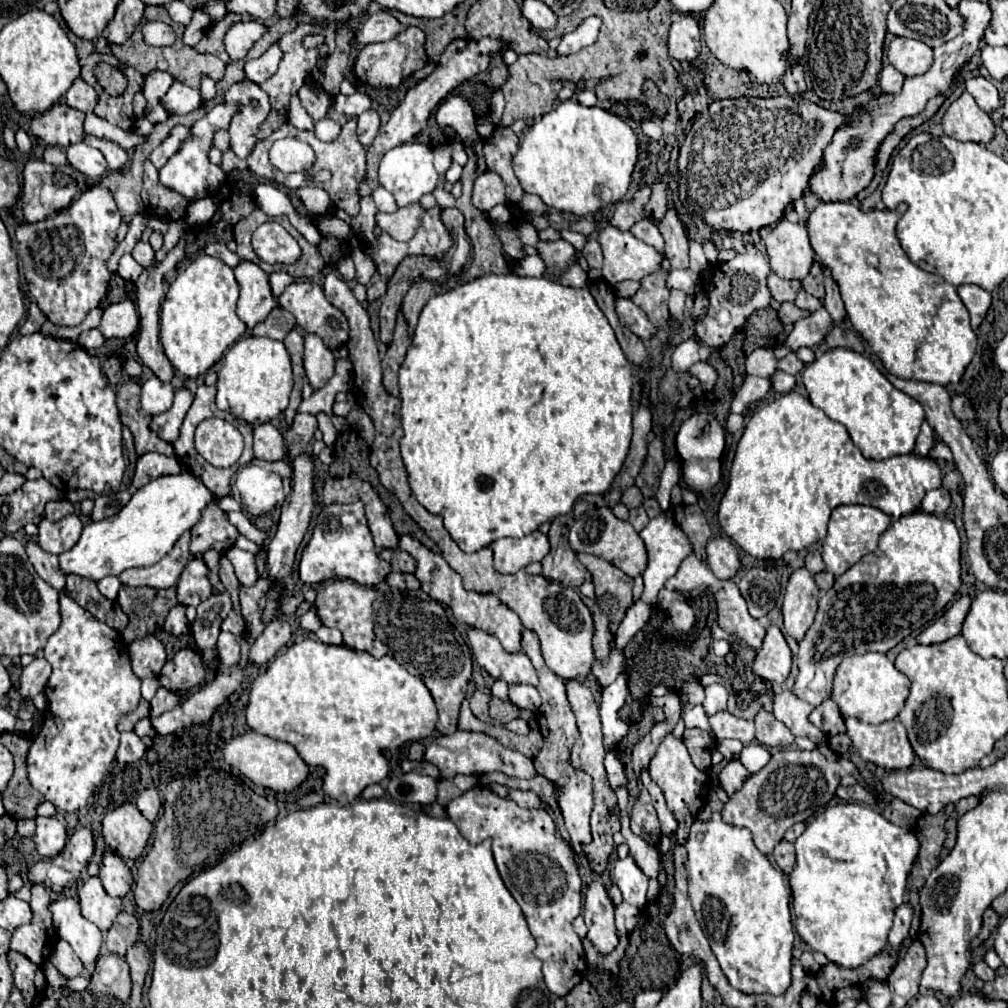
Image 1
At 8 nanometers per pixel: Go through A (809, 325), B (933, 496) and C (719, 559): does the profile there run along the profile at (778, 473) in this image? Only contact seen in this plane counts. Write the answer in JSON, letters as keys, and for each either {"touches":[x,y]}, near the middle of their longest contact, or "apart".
{"A":"apart","B":{"touches":[926,493]},"C":{"touches":[730,539]}}

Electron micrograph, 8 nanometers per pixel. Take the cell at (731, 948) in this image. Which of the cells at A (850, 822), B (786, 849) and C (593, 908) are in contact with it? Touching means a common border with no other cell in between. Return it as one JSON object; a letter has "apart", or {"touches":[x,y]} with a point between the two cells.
{"A":{"touches":[791,906]},"B":{"touches":[782,872]},"C":"apart"}

